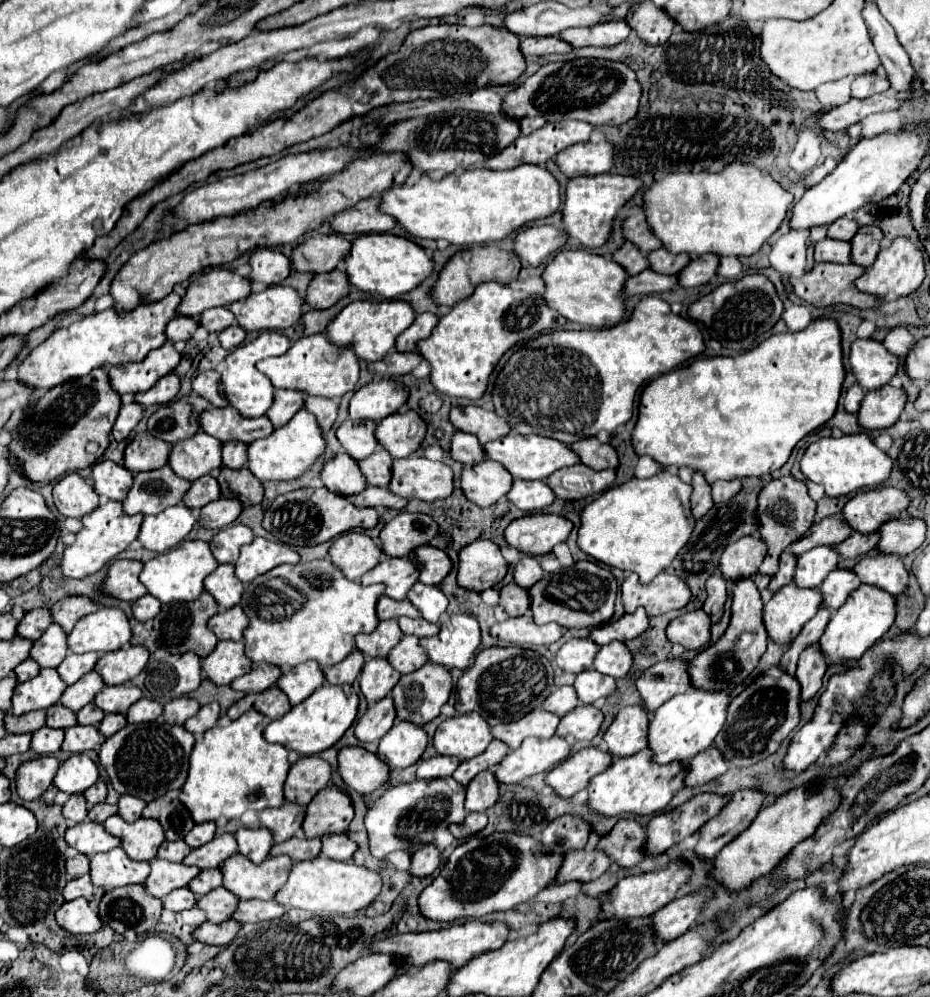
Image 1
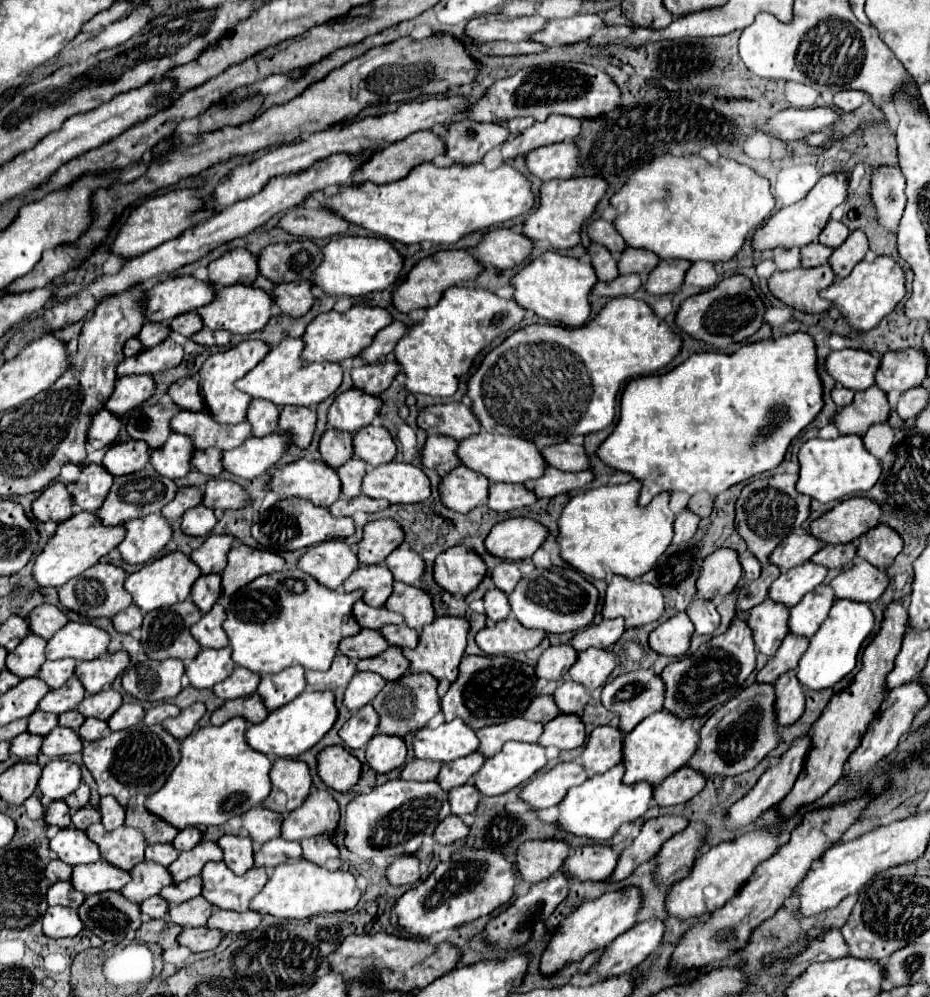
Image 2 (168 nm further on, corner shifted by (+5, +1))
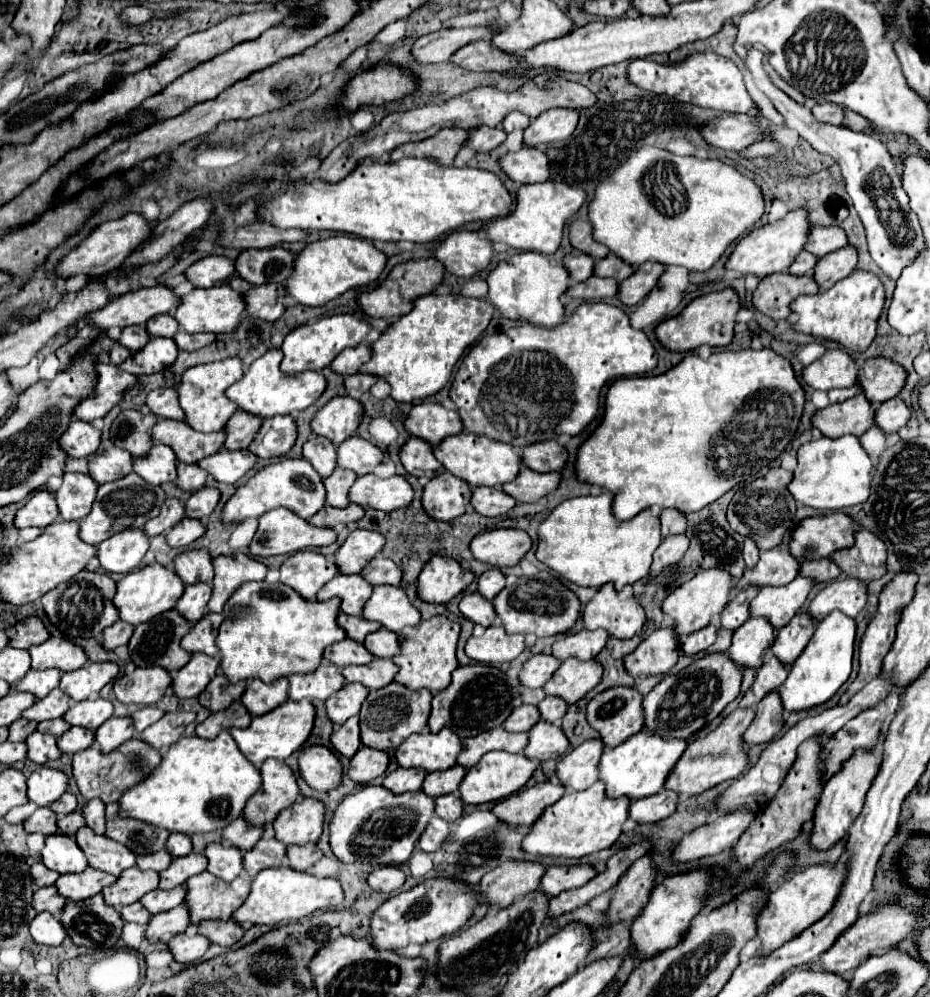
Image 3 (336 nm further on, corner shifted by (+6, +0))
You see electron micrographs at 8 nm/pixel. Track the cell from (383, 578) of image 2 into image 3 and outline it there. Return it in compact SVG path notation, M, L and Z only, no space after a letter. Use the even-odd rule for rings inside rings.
M337 575L321 593L317 593L317 601L325 601L331 597L341 599L341 611L347 615L359 615L363 611L365 601L369 599L373 587L361 575Z

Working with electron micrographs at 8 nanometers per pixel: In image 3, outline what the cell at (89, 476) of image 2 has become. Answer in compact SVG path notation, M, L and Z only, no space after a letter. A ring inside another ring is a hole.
M65 473L61 489L53 495L57 501L59 517L63 521L79 521L89 515L95 501L97 483L83 473Z

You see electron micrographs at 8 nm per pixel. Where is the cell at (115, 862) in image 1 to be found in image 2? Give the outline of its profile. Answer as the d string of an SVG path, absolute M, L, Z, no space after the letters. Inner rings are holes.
M98 860L94 864L74 866L70 882L76 890L90 896L106 890L122 890L130 882L130 872L114 868L114 864L106 864L106 860Z

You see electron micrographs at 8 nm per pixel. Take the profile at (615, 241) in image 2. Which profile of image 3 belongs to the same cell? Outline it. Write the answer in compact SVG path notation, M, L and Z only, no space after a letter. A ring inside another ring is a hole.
M573 221L569 225L569 241L571 241L573 249L579 249L579 251L587 253L595 261L601 261L609 253L609 249L605 245L597 243L591 237L591 223L589 221Z

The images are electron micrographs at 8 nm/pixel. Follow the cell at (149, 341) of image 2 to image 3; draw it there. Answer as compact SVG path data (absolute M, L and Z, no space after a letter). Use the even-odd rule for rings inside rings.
M131 325L131 327L125 327L121 331L117 343L123 345L125 349L129 349L131 353L135 353L135 351L143 349L143 345L145 345L147 339L149 339L149 335L147 335L147 331L145 331L143 325Z

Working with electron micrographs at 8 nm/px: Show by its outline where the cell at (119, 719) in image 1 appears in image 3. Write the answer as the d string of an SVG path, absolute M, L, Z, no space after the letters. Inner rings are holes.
M71 727L65 735L61 735L57 739L57 747L61 749L61 753L77 753L87 749L89 745L93 745L95 735L89 729L81 729L81 727Z

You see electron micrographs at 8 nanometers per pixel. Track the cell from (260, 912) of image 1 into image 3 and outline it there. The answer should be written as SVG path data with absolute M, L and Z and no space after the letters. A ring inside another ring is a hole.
M233 919L229 921L201 921L199 935L205 935L211 943L233 947L243 937L243 927L237 925Z

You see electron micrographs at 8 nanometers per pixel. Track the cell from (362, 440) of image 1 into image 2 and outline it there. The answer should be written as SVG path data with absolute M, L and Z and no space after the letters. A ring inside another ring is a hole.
M328 428L320 440L320 458L332 468L342 466L354 454L352 438L354 434L350 432L338 432L336 428Z

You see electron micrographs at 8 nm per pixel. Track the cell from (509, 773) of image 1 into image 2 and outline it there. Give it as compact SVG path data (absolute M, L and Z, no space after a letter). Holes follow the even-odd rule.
M506 742L502 752L488 758L474 776L474 786L484 796L504 794L530 780L546 766L546 748L538 742Z

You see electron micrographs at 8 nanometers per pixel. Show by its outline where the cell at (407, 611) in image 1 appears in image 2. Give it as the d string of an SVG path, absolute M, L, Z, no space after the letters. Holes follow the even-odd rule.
M358 600L354 604L354 618L362 628L372 628L380 630L386 624L402 624L402 616L396 612L390 612L388 608L370 608L364 600Z

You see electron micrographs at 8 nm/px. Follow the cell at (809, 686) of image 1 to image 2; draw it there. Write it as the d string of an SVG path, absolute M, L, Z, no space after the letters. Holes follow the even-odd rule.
M786 672L782 674L776 682L776 714L778 714L778 724L786 726L796 722L806 706L806 694L804 688L794 672Z

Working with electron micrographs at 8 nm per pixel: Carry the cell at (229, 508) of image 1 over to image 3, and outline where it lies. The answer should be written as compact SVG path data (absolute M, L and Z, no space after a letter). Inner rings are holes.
M183 519L179 521L169 533L167 533L167 543L171 547L187 547L195 539L199 539L205 533L205 527L197 519Z

